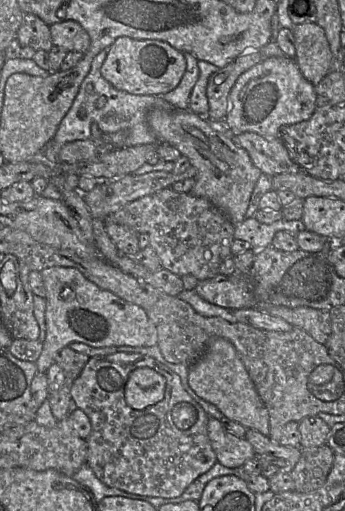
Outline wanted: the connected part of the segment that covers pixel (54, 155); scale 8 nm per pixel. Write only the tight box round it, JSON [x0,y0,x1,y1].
[39,49,180,164]

